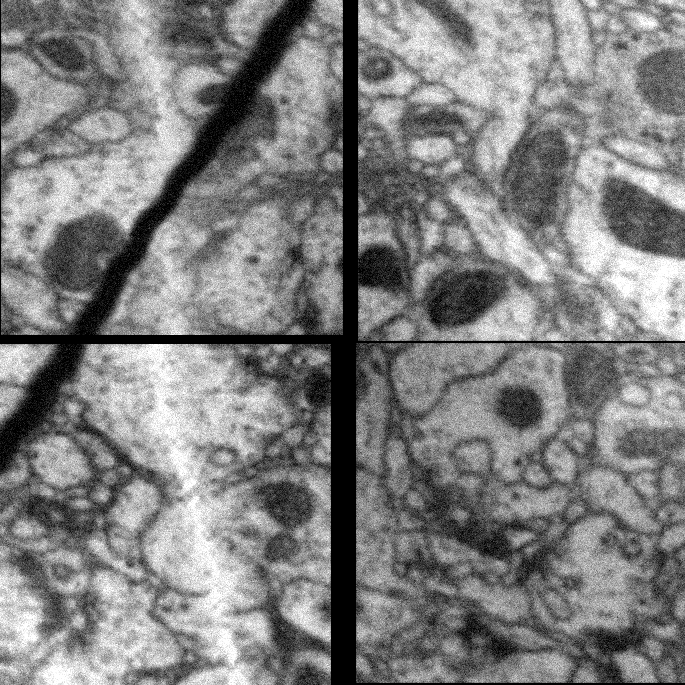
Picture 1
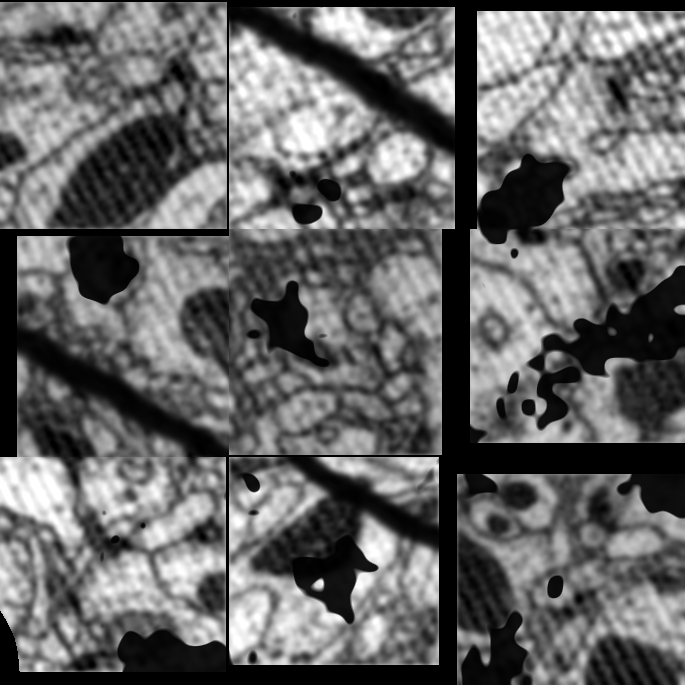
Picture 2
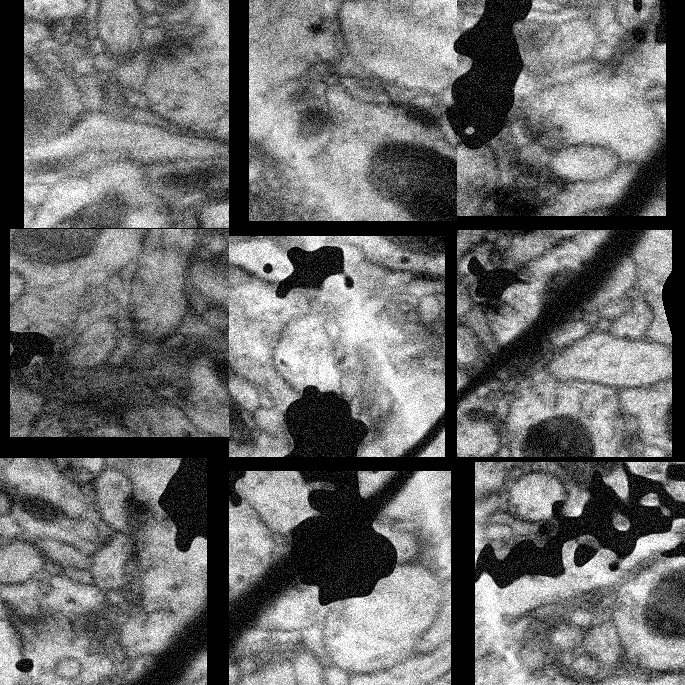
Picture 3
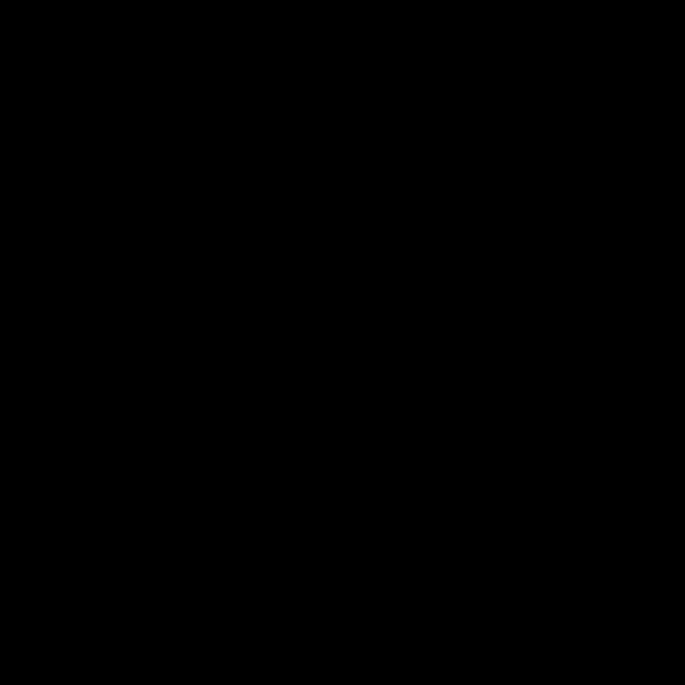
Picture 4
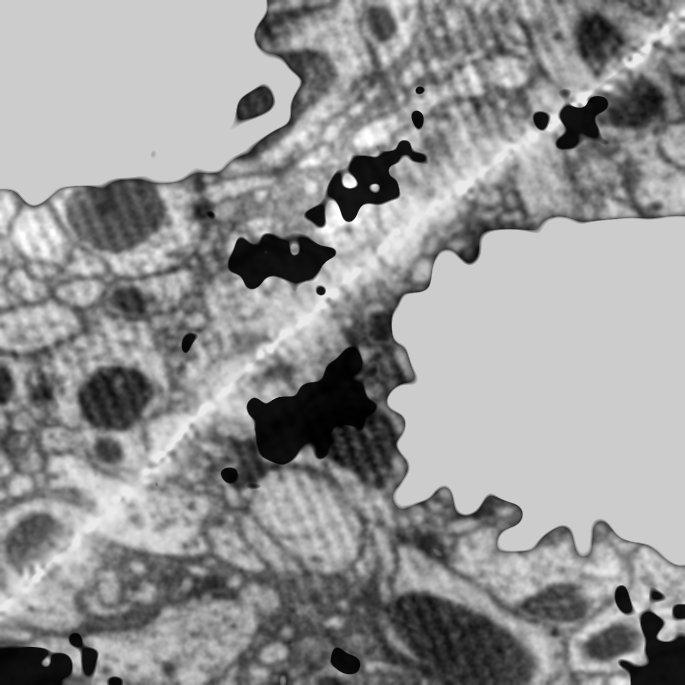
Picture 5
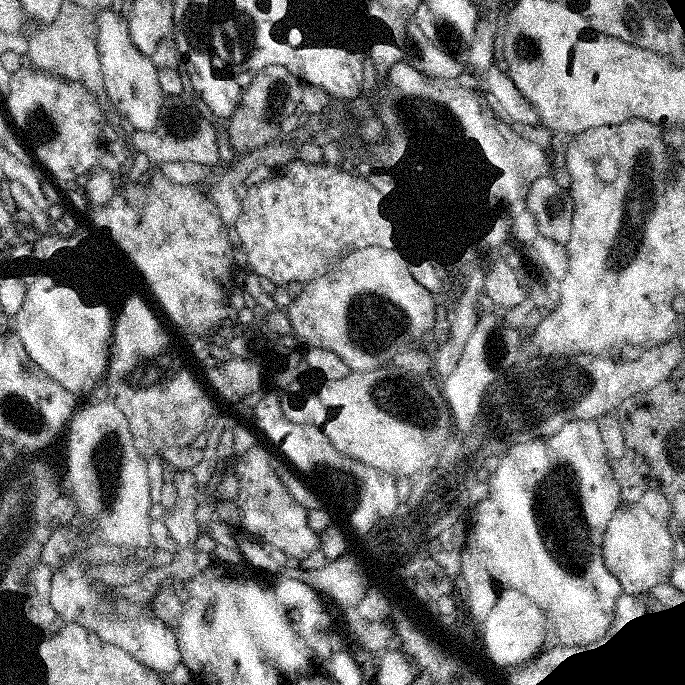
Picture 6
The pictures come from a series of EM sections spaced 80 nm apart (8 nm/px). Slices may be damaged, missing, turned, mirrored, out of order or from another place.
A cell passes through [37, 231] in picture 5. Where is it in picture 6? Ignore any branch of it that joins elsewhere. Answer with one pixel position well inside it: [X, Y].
[150, 19]

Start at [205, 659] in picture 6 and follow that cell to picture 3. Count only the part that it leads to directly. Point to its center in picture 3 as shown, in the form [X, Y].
[54, 627]

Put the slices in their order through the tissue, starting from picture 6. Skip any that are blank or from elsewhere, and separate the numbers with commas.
6, 1, 2, 3, 5

